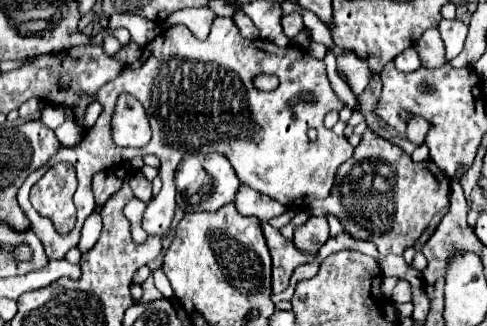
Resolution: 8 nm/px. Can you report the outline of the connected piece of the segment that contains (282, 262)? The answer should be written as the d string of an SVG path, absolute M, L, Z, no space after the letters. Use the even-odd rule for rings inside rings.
M262 222L262 232L264 232L266 244L268 244L268 250L272 256L272 266L274 266L274 270L272 270L272 292L280 294L288 288L288 282L290 282L294 268L300 264L312 262L314 256L298 250L294 246L294 242L288 242L280 234L280 230L272 228L268 222Z

